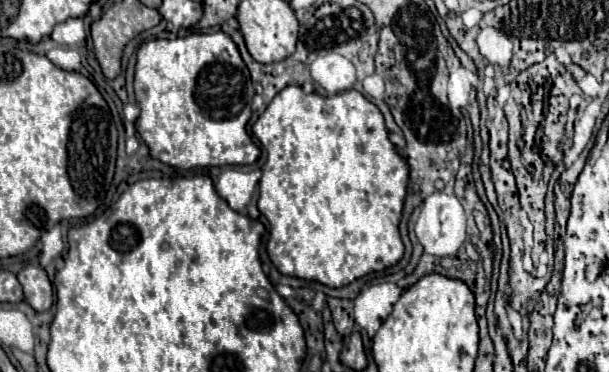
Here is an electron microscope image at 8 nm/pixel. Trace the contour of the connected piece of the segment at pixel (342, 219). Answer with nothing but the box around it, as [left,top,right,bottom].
[252,86,410,288]

